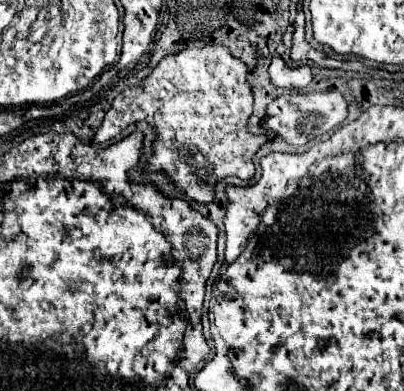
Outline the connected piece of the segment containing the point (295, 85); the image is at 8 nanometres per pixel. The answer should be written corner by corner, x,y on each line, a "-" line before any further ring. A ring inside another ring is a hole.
279,55
273,57
269,65
269,77
275,87
289,89
293,93
303,91
311,83
311,69
305,67
287,67

